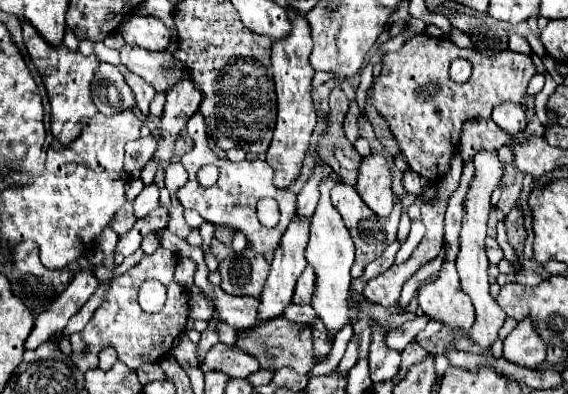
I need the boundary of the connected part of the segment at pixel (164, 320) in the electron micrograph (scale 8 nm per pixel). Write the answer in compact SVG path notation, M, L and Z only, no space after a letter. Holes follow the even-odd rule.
M159 247L153 255L145 255L135 267L131 267L125 275L113 281L105 297L105 303L93 313L87 327L81 333L71 335L69 359L81 373L89 369L97 369L99 349L105 349L107 345L111 345L119 361L123 361L131 369L137 369L143 363L155 363L171 351L175 337L185 331L185 323L189 315L189 305L187 305L189 293L185 287L175 283L173 279L175 265L177 265L177 255L169 249ZM155 277L159 277L159 281L167 287L167 303L159 313L145 313L137 303L137 293L143 281L155 279ZM85 347L89 349L87 353L83 353Z

